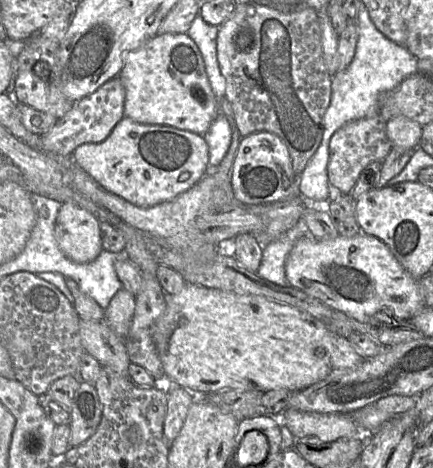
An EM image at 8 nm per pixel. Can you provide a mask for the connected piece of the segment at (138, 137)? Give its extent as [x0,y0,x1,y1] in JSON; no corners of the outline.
[71,116,209,207]

